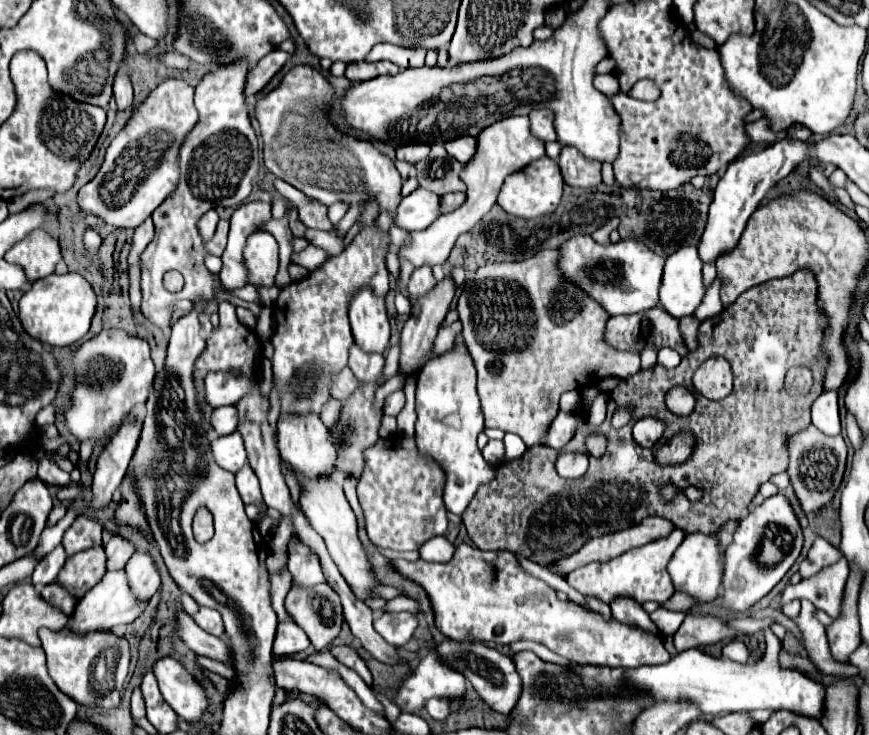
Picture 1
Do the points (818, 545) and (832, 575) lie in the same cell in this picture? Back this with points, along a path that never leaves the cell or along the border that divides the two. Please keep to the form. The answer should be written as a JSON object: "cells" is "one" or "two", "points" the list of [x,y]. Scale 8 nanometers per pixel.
{"cells":"two","points":[[802,580],[809,579],[815,576],[815,574],[819,573],[823,568],[835,564],[835,562],[838,562],[842,557],[844,557]]}

